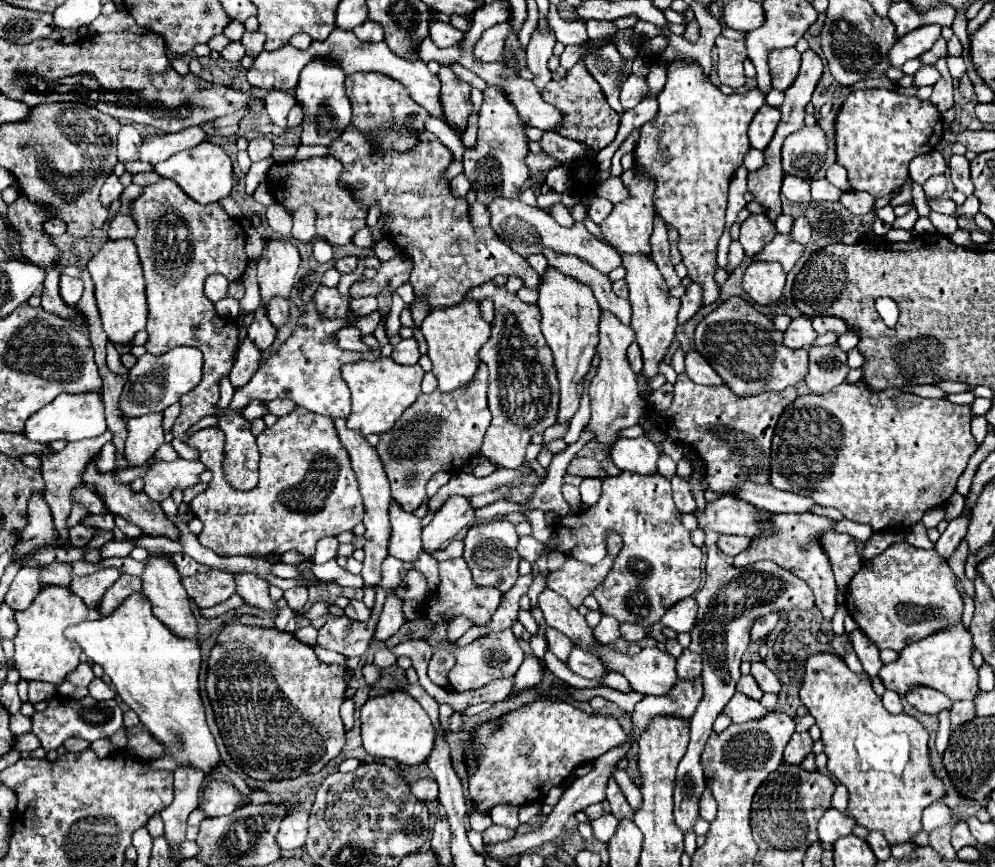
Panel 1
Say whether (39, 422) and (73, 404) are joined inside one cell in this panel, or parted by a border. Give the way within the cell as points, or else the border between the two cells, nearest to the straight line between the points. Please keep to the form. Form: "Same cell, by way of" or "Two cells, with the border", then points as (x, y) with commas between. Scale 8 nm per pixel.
Same cell, by way of (56, 415)

